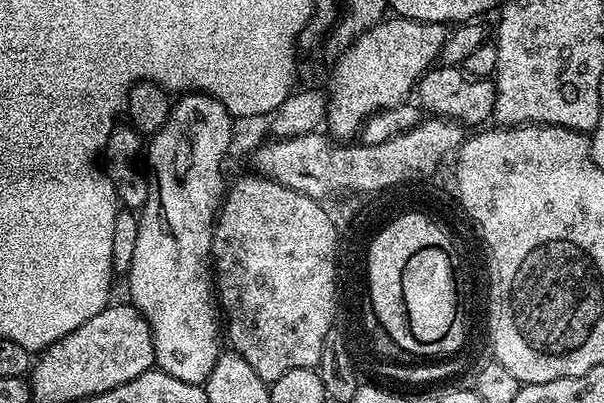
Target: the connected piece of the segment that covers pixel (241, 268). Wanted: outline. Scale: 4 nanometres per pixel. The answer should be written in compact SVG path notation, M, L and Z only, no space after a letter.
M255 176L256 178L240 178L236 183L231 183L230 189L222 199L222 205L217 213L215 223L212 227L212 256L214 263L214 289L218 295L218 305L226 319L226 338L232 341L231 349L258 372L258 376L266 383L274 383L278 376L286 376L294 368L316 368L319 367L320 359L325 357L326 343L328 342L324 331L327 331L329 315L332 315L332 256L333 256L333 234L332 226L328 218L308 202L308 199L300 198L298 192L278 184L273 178Z

